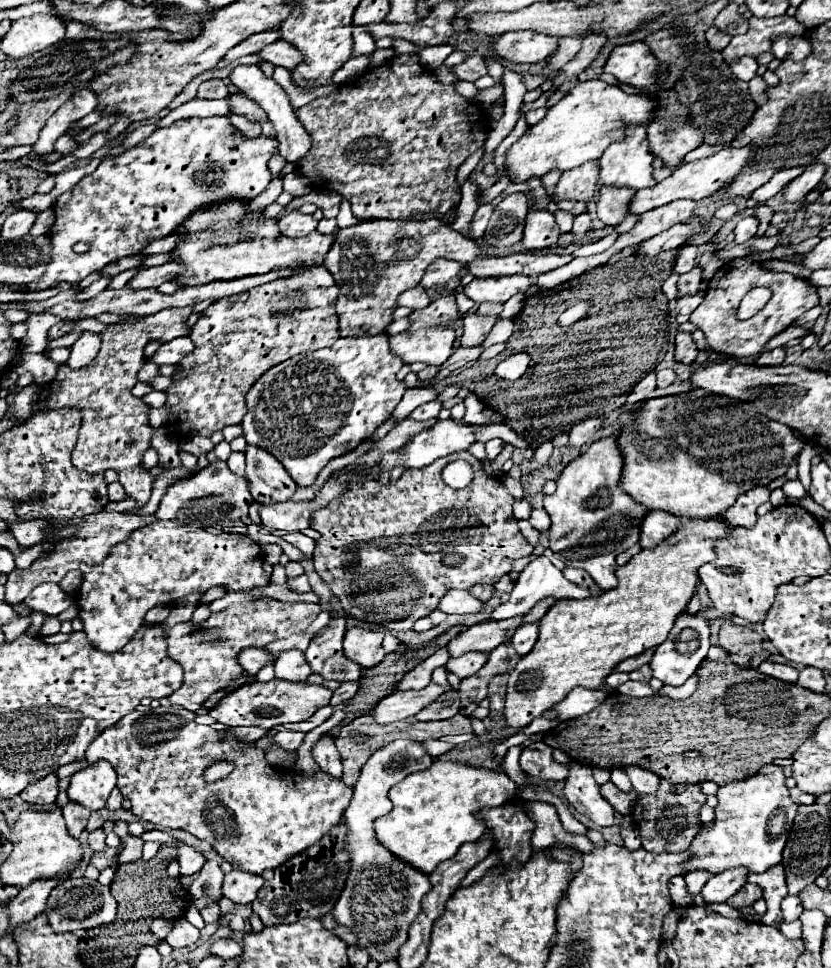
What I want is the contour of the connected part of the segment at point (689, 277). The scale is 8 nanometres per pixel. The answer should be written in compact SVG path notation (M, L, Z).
M698 266L692 268L688 274L682 274L680 282L678 282L678 298L694 296L698 292L700 282L702 282L702 270Z

